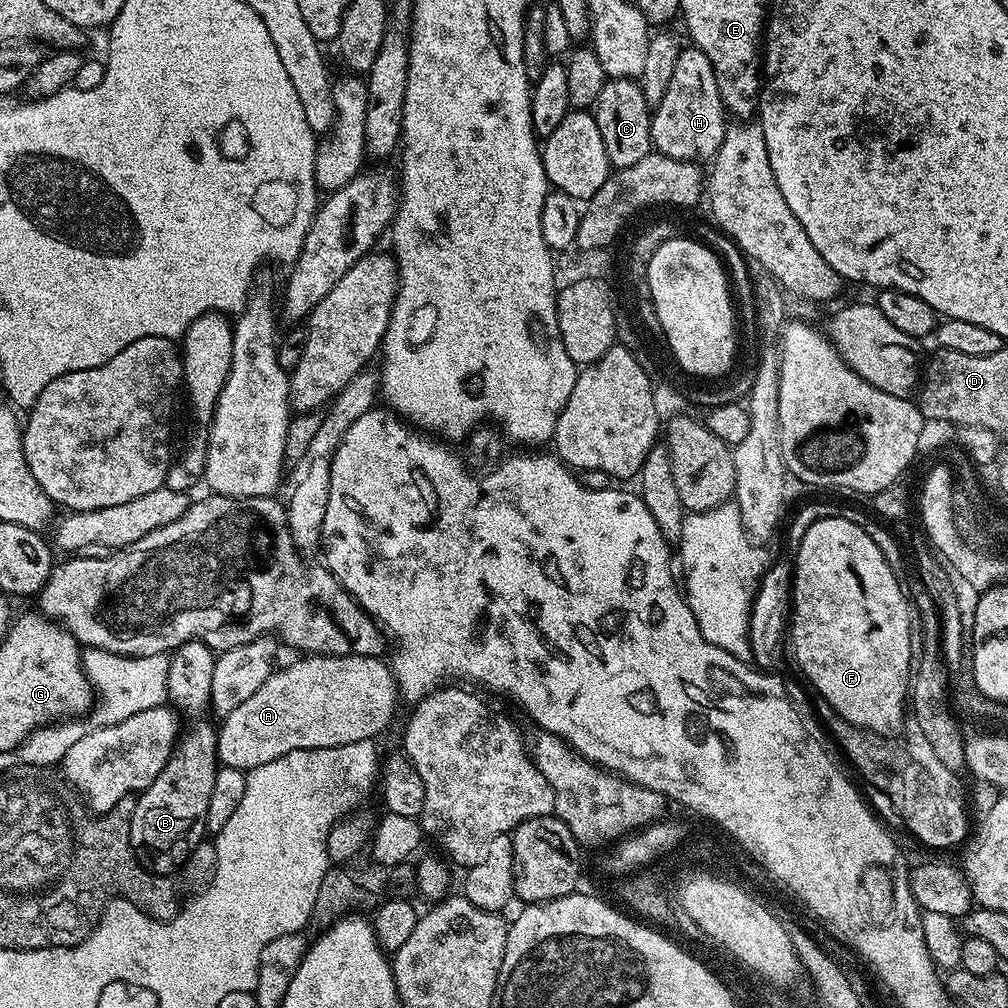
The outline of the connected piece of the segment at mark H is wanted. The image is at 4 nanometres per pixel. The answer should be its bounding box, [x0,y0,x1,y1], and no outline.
[652,47,726,162]

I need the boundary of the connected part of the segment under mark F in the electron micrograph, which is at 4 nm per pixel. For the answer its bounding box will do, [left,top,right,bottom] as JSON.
[790,515,914,738]

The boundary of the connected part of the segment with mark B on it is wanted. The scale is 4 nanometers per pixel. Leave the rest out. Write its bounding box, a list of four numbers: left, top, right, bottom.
[126,720,218,869]

